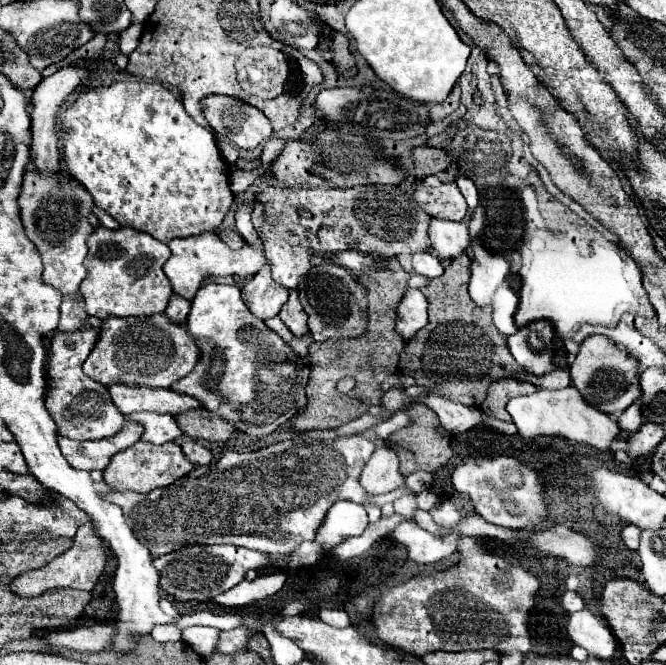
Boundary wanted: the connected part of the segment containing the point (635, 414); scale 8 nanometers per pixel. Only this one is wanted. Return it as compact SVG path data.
M634 403L630 405L620 417L618 417L618 425L620 429L626 429L626 433L632 433L634 429L638 429L642 425L642 415L640 415L640 407Z

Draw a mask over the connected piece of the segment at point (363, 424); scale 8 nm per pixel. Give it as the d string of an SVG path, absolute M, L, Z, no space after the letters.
M365 413L360 418L338 427L337 430L343 435L348 436L354 432L360 432L368 429L368 427L370 427L370 425L374 425L376 421L380 421L380 419L376 419L376 417L370 417L369 413Z

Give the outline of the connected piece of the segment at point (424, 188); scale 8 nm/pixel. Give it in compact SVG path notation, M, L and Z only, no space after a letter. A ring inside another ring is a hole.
M436 175L424 177L412 197L430 217L436 219L462 221L468 211L456 183L444 183Z

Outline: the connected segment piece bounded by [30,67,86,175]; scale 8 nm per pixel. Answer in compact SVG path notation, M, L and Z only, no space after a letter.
M64 67L60 71L56 71L52 77L44 77L40 81L40 85L34 89L32 93L32 143L30 143L30 151L34 155L34 165L38 171L42 173L50 173L50 175L58 175L58 163L60 163L60 153L58 153L58 129L56 129L56 113L60 109L60 105L64 103L64 99L76 89L76 85L80 81L86 79L86 71L84 69L76 69L76 67Z

